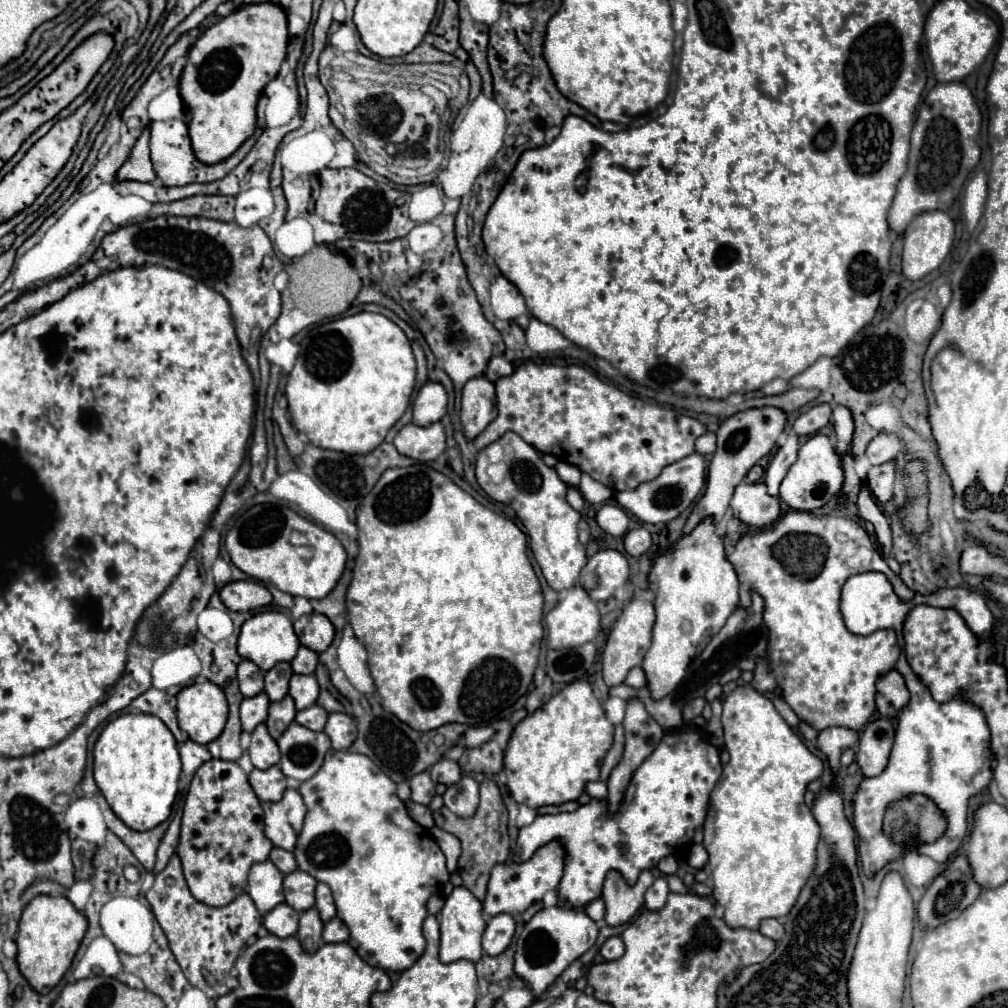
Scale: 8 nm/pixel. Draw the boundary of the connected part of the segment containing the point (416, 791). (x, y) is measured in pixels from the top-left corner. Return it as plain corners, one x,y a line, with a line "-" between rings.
423,771
421,775
415,775
409,781
409,785
411,785
411,799
415,803
421,803
421,805
429,805
431,803
433,795
435,795
435,783
431,781
427,771

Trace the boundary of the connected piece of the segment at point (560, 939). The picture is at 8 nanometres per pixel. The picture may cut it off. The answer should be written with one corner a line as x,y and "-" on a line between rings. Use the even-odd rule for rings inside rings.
543,907
523,927
515,943
515,973
531,989
533,997
545,993
545,989
559,979
559,975
581,957
597,939
599,927
583,911
573,907

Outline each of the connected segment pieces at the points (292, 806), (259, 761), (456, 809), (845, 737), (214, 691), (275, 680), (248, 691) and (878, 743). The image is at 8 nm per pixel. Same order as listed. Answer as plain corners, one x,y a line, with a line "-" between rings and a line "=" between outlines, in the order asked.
287,787
281,801
263,803
263,811
265,811
265,837
271,839
275,847
293,851
307,813
299,789
=
263,723
257,725
255,731
251,733
249,757
251,757
251,763
257,769
267,769
267,767
279,763
279,747
277,747
277,741
267,733
267,727
=
463,777
459,783
449,787
443,795
445,807
457,817
469,819
479,807
479,783
473,777
=
833,727
833,729
819,731
817,749
827,757
829,769
831,769
833,775
837,775
837,771
841,767
841,763
839,763
841,753
847,747
855,747
857,745
857,737
859,737
857,731
851,731
851,729
845,729
845,727
=
211,681
193,683
177,695
177,721
195,743
217,739
227,721
227,699
=
277,663
265,673
265,693
271,701
281,701
289,691
289,679
293,671
289,663
=
243,659
239,663
237,679
239,679
239,689
243,697
253,697
263,691
263,671
253,661
=
879,717
871,721
861,731
855,761
865,777
875,777
887,767
893,747
893,737
895,737
895,729
887,717

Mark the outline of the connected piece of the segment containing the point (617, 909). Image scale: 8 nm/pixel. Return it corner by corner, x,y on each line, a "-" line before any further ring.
651,869
643,871
635,885
629,885
619,871
609,871
603,885
603,901
605,901
605,923
621,925
627,923
641,907
643,895
647,887
655,881
655,873

